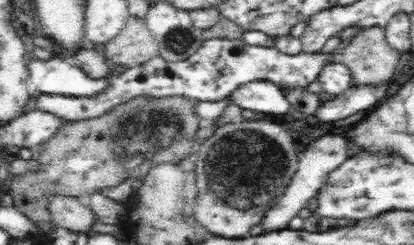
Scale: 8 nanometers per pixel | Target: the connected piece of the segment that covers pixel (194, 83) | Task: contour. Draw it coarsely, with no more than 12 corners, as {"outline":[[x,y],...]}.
{"outline":[[203,40],[110,75],[92,97],[40,94],[67,121],[136,98],[222,101],[249,81],[304,87],[332,55]]}

